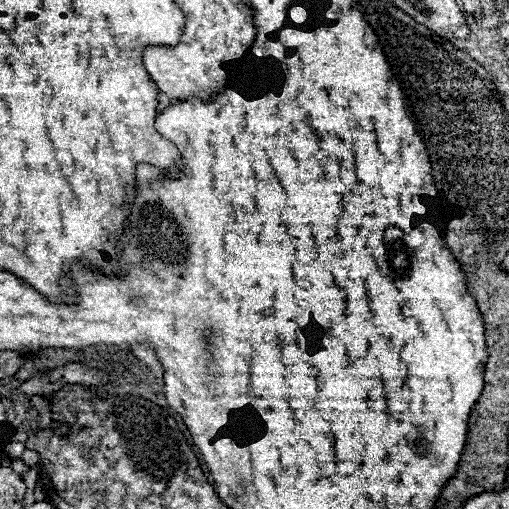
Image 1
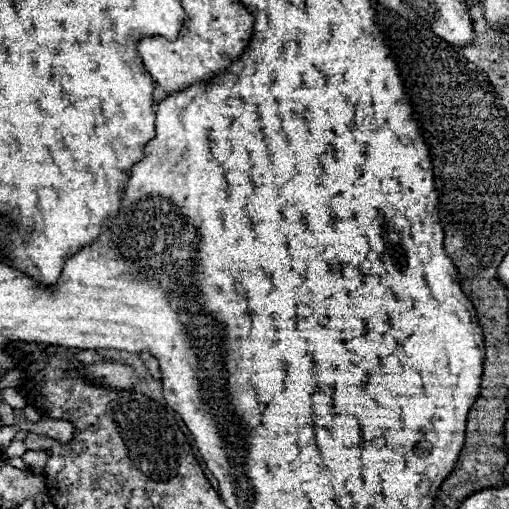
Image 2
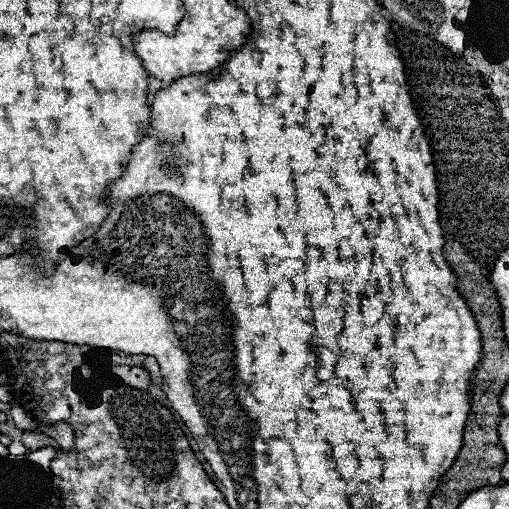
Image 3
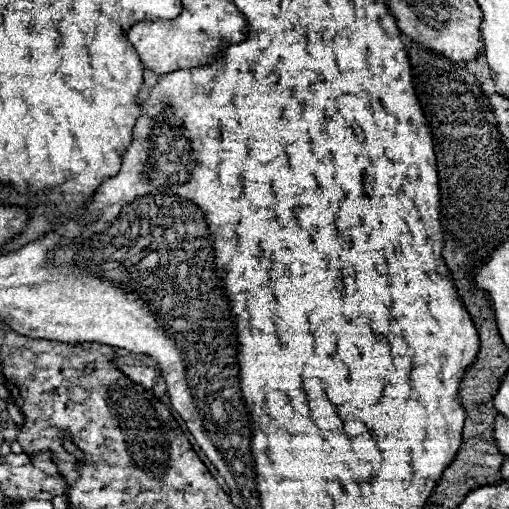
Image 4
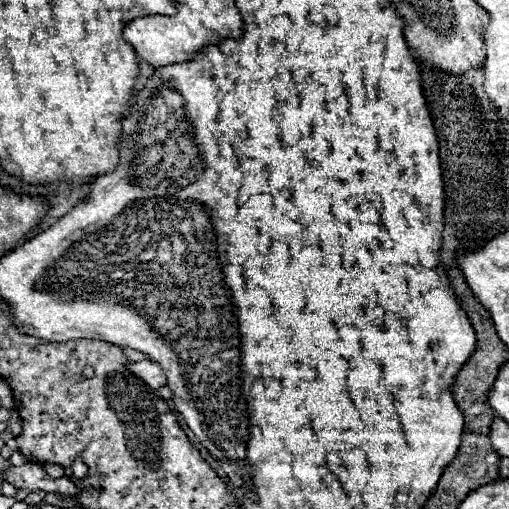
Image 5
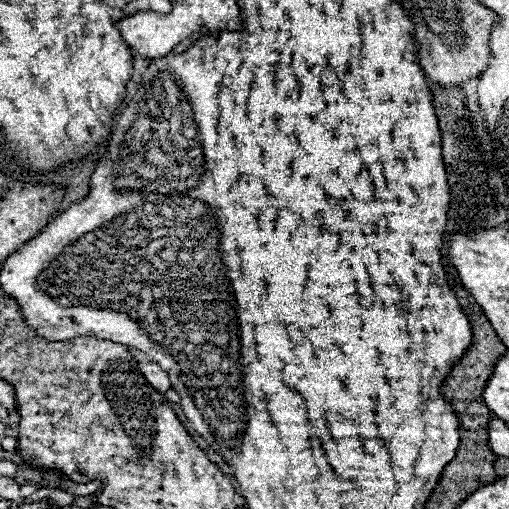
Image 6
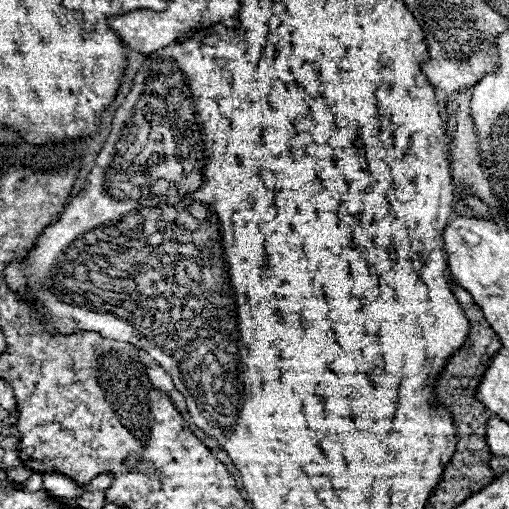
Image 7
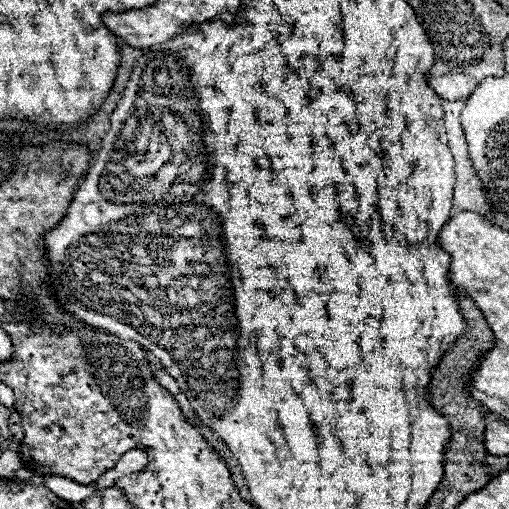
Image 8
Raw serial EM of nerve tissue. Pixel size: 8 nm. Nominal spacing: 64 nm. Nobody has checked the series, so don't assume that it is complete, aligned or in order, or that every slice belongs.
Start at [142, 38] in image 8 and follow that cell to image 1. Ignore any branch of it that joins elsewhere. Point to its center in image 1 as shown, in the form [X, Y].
[220, 31]

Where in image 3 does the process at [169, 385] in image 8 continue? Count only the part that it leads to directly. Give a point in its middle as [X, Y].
[138, 377]

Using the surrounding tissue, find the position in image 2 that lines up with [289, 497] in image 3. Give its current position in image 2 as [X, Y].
[289, 497]

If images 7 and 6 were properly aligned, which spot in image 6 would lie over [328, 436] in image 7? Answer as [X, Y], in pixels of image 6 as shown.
[328, 436]

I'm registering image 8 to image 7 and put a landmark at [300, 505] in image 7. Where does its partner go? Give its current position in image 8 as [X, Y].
[300, 505]

